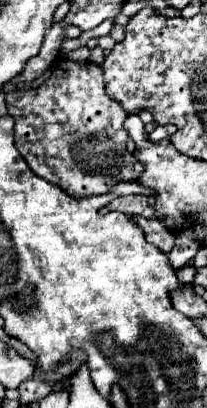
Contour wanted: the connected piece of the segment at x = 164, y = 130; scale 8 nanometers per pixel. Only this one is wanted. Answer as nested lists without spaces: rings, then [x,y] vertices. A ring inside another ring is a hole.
[[[157,125],[157,127],[153,129],[153,133],[149,135],[149,141],[151,141],[151,143],[163,141],[163,139],[171,137],[175,131],[177,131],[177,129],[175,129],[175,125]]]

